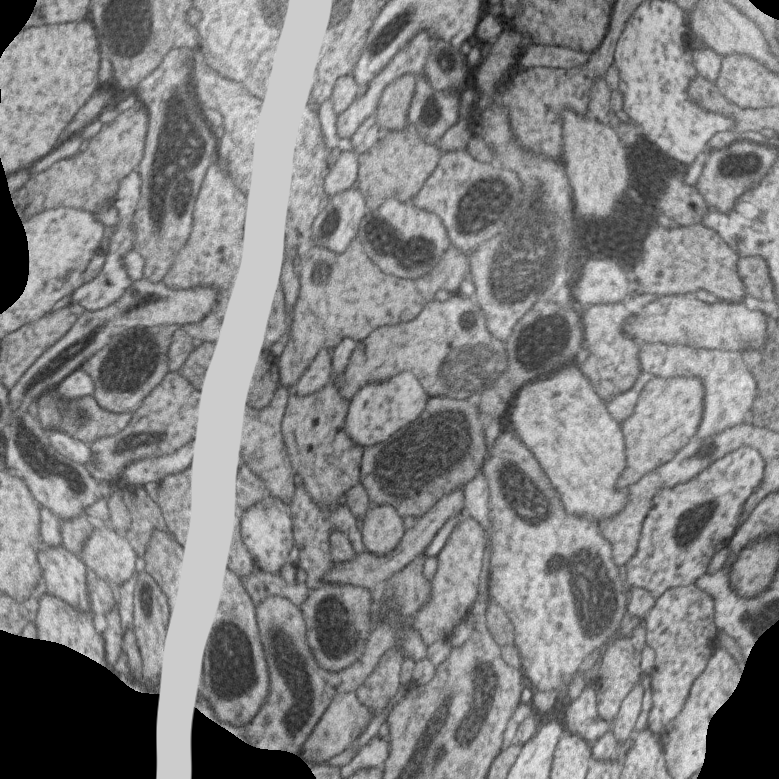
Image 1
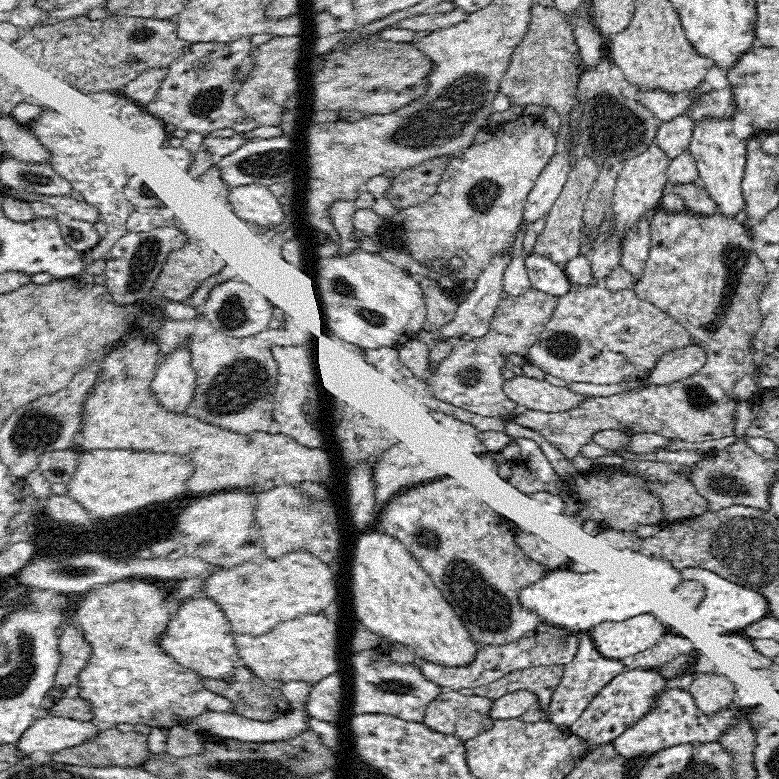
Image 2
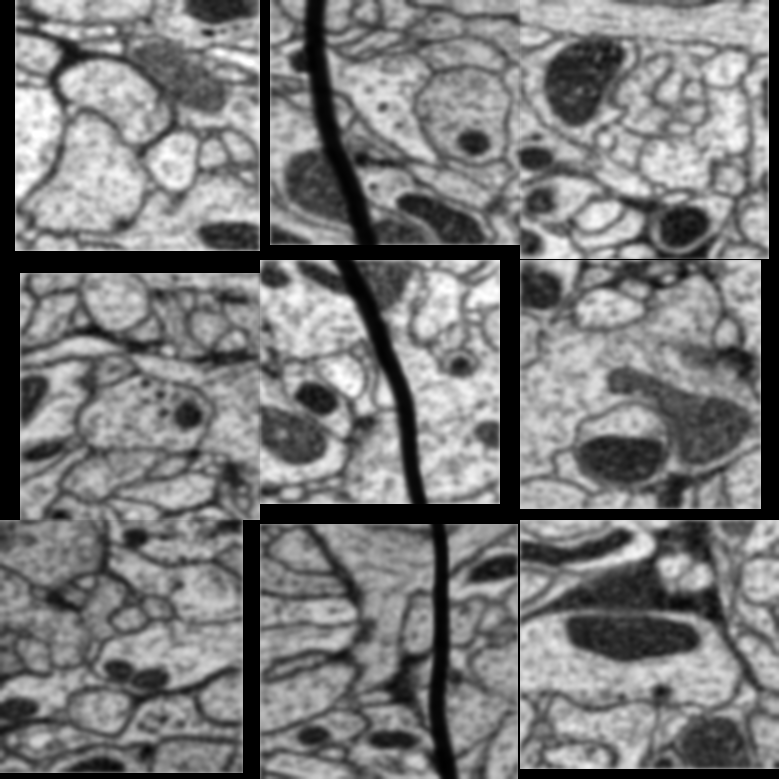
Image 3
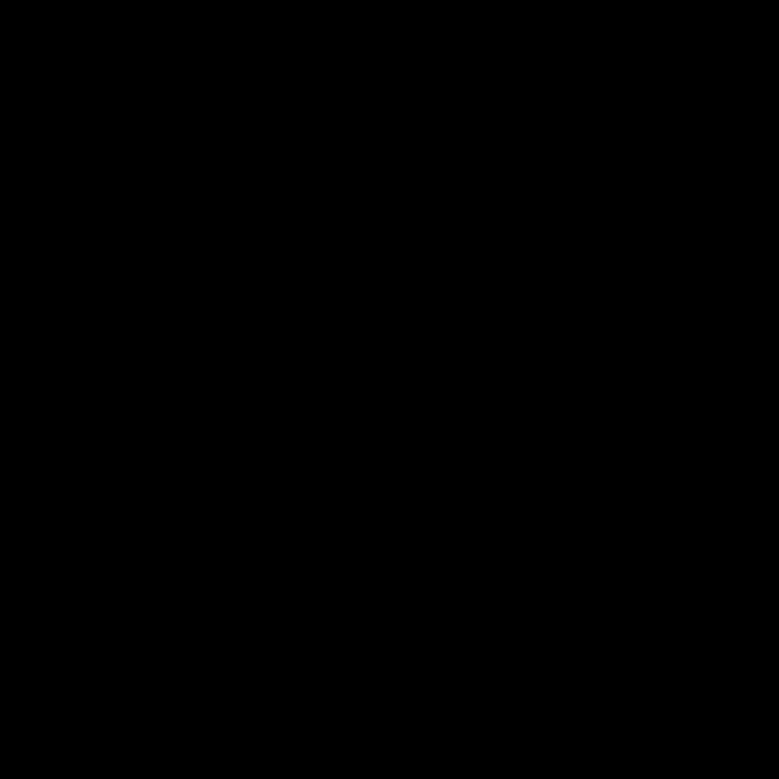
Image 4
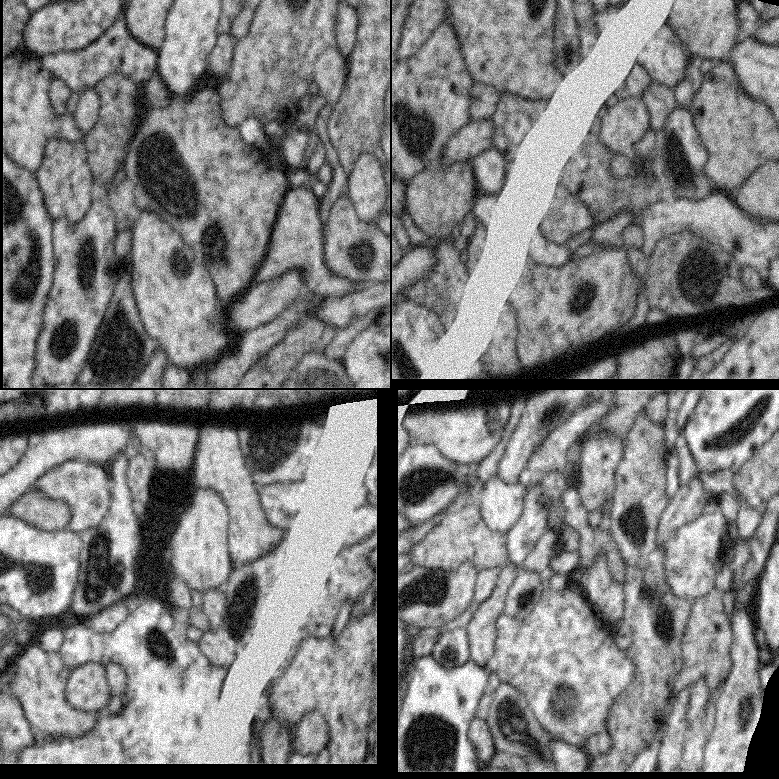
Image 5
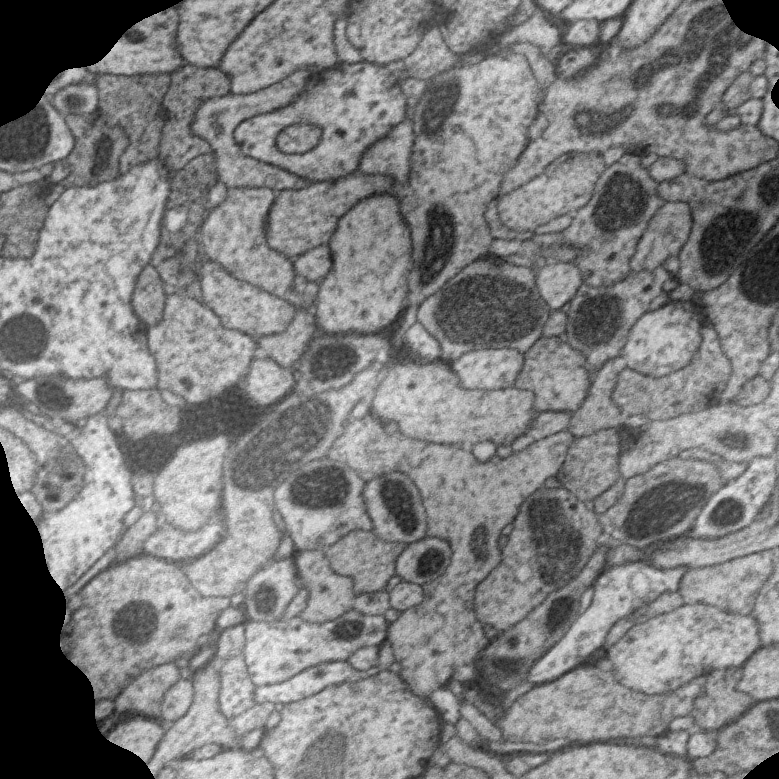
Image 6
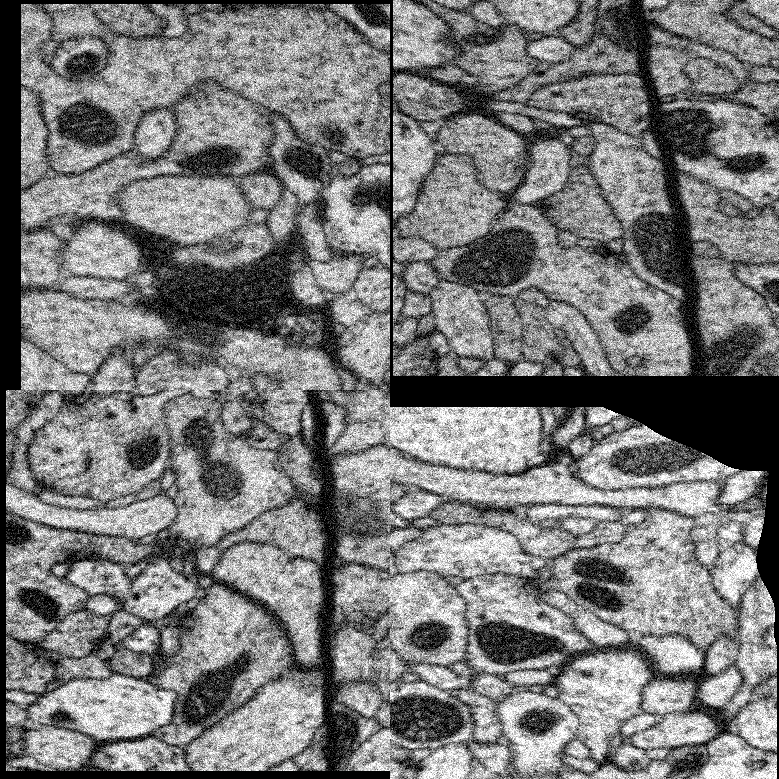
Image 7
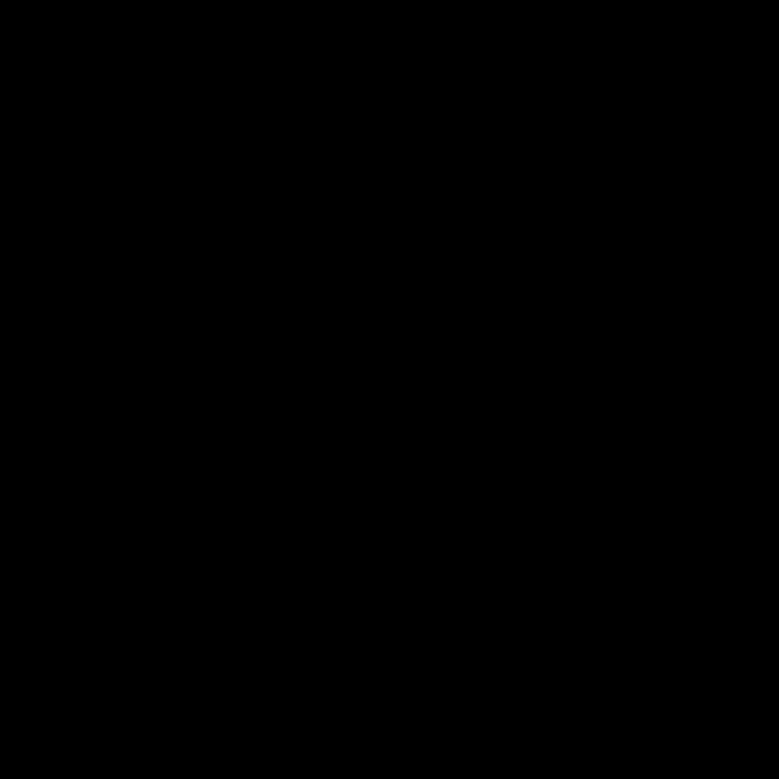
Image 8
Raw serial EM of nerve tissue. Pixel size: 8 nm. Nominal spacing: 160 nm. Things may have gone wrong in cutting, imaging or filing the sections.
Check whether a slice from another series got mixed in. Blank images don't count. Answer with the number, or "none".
none

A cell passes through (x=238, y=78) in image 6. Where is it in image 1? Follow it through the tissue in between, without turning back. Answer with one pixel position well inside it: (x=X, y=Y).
(x=753, y=570)

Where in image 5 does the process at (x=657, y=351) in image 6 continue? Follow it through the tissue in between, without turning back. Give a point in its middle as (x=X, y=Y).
(x=488, y=169)

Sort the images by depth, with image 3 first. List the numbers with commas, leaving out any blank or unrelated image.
3, 7, 2, 5, 1, 6

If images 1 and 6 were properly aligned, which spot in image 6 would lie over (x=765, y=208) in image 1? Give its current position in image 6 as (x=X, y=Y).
(x=80, y=347)

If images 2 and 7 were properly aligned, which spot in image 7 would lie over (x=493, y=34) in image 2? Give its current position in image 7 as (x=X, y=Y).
(x=637, y=181)

